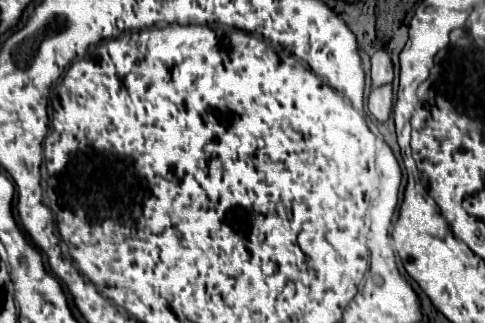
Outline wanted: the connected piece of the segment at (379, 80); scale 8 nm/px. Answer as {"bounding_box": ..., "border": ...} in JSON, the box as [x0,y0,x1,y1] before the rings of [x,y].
{"bounding_box":[372,48,394,86],"border":[[[388,48],[376,50],[372,56],[372,86],[392,82],[392,78],[394,78],[392,72],[394,72],[394,66],[392,66],[392,58],[390,58]]]}

